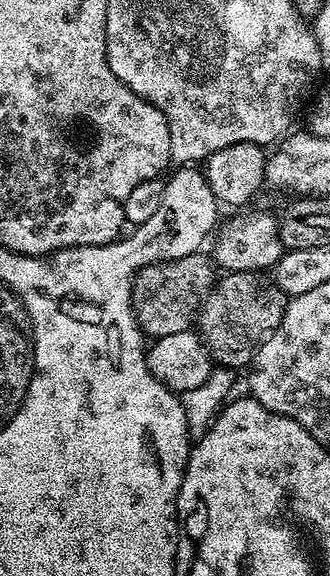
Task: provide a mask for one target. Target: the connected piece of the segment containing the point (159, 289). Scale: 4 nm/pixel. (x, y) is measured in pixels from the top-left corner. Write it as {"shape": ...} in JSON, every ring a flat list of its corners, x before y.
{"shape":[[198,251,180,257,177,261,160,261,154,265,145,265,137,272,137,278,133,281,133,313,137,316,137,326,146,338,156,339,163,335,179,335,179,331,190,331,194,328,197,315,215,284,215,265,204,252]]}

